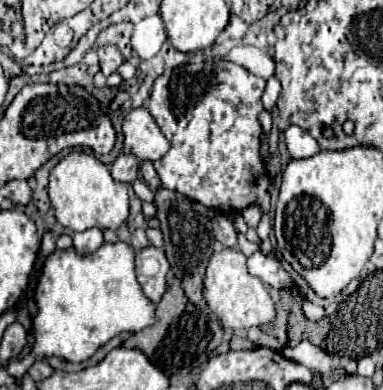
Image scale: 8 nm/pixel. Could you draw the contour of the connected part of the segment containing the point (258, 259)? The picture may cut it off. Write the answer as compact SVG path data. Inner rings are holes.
M256 251L256 253L252 253L248 257L248 269L256 277L260 277L264 285L270 285L274 289L282 289L282 287L290 287L292 285L290 275L282 269L280 261L274 259L274 257L262 255L260 251Z

